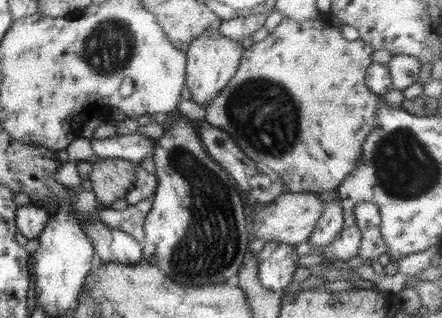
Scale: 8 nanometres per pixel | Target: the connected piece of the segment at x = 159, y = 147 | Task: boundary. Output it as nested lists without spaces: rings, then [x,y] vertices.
[[[178,113],[166,123],[163,136],[156,139],[153,160],[158,186],[144,222],[143,260],[159,267],[171,280],[185,286],[233,281],[247,260],[250,243],[248,208],[234,178],[207,154],[198,136],[197,124]]]

